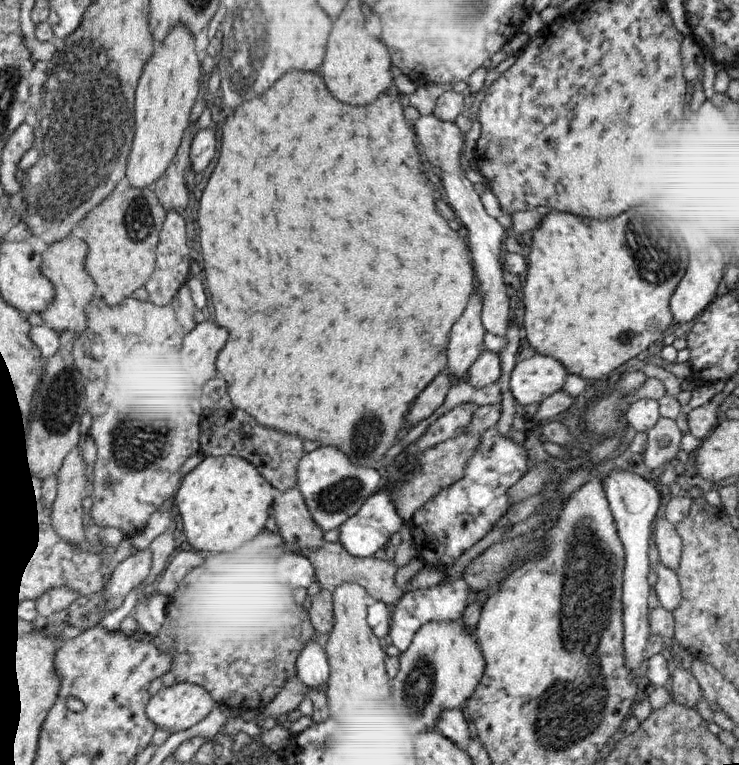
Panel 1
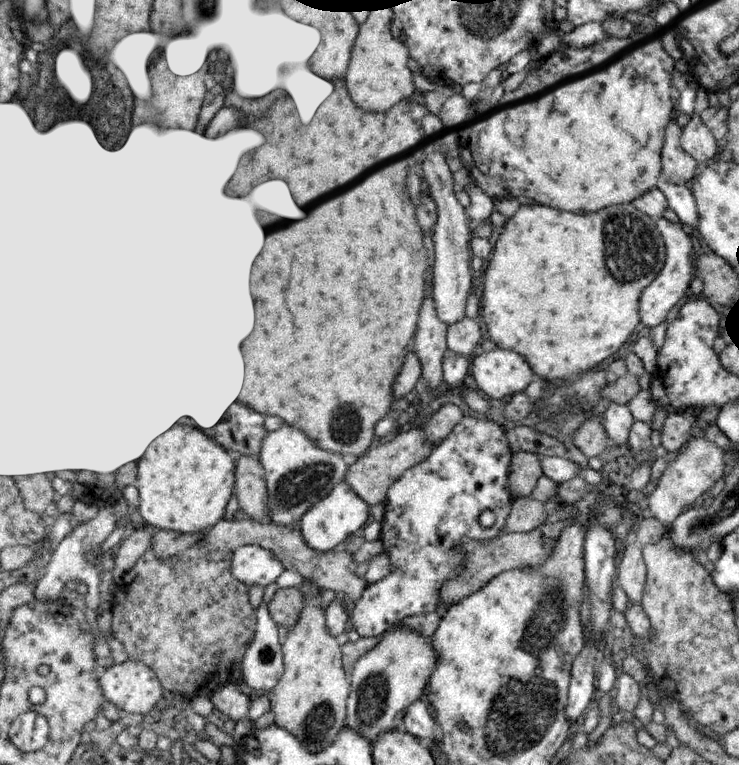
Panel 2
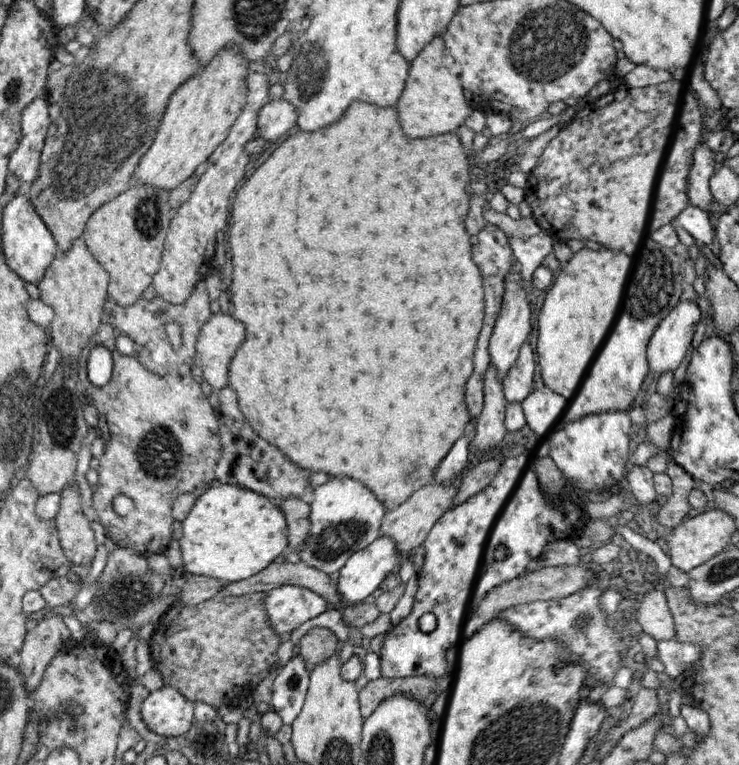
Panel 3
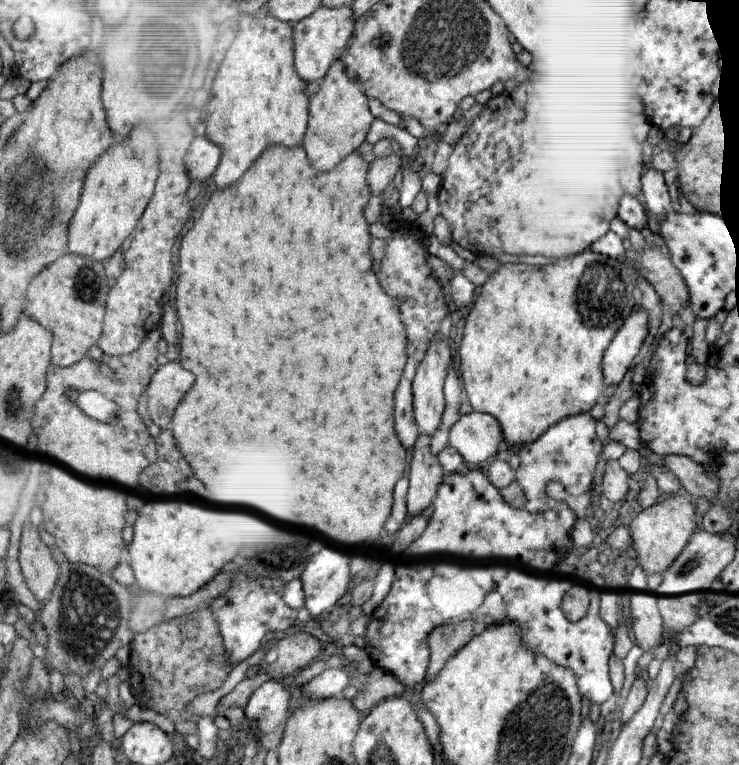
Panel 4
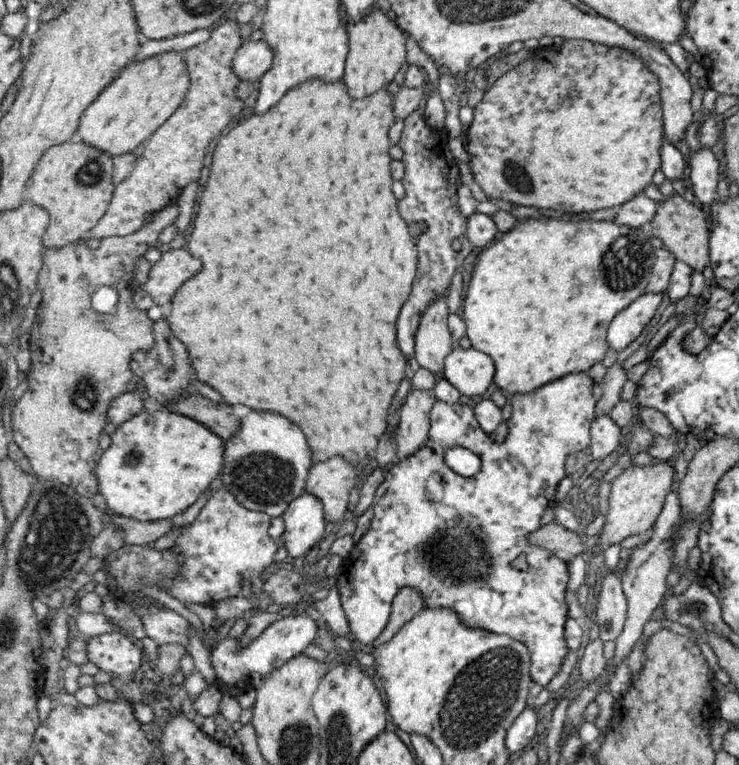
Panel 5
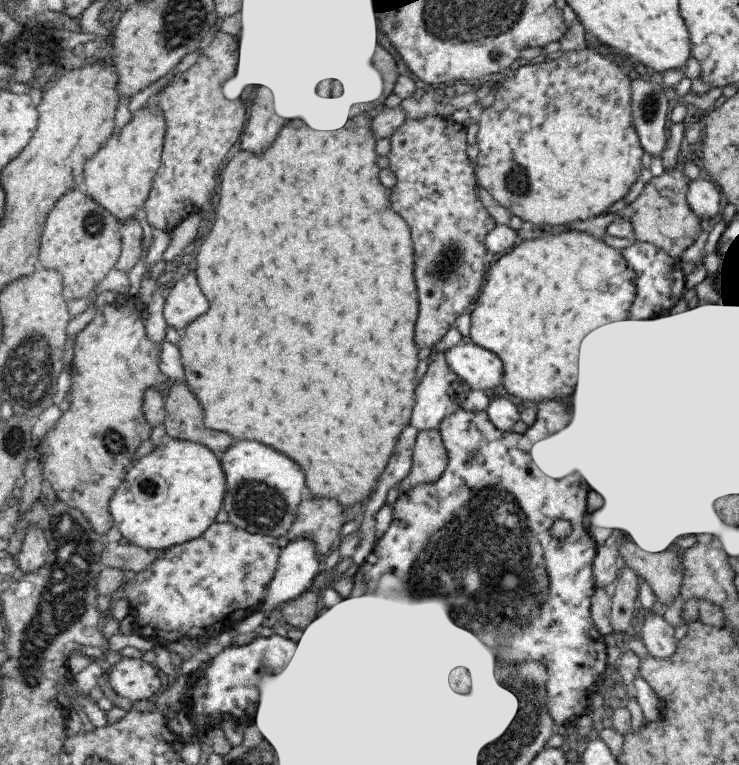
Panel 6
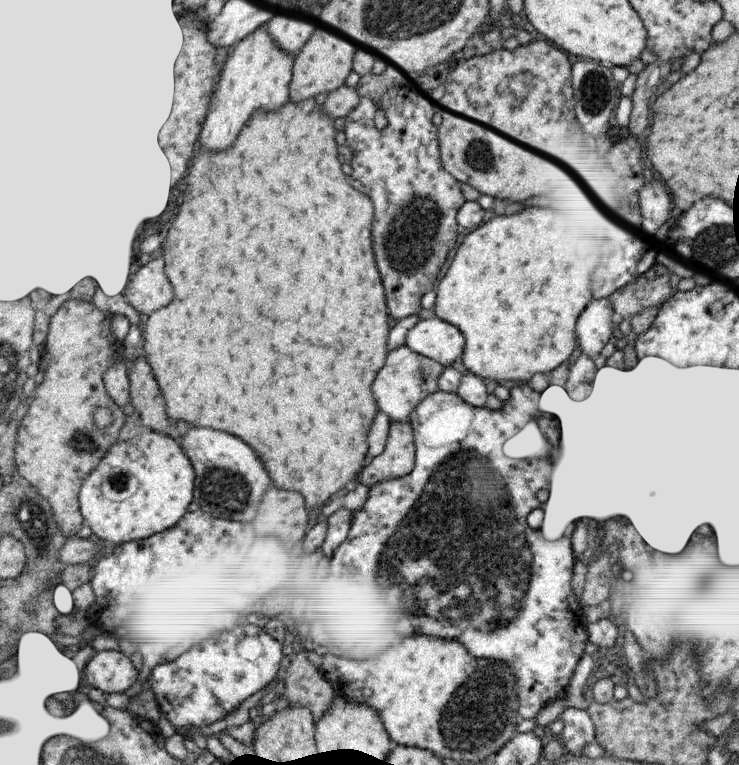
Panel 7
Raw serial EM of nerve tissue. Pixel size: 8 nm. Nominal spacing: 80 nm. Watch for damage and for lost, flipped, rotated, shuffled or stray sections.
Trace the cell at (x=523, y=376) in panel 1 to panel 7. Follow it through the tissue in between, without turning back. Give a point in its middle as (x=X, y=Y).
(x=435, y=340)

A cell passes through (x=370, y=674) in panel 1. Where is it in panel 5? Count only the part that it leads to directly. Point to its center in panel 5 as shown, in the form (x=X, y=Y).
(x=283, y=717)

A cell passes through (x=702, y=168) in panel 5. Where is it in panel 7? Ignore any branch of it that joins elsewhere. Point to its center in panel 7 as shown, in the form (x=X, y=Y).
(x=654, y=204)

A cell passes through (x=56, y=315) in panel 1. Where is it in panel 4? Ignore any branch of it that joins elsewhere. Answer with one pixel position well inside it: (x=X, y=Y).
(x=20, y=360)

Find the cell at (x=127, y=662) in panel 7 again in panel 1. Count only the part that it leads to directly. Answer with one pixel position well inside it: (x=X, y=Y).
(x=179, y=706)

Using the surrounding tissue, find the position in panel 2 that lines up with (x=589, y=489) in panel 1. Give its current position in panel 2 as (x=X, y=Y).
(x=563, y=499)

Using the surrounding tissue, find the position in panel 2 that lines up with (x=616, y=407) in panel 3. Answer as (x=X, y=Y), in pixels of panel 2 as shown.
(x=597, y=362)

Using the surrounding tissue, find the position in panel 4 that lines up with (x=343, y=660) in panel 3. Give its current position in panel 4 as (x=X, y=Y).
(x=327, y=664)

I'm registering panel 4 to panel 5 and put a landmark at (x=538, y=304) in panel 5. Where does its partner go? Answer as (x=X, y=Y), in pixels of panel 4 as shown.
(x=527, y=352)

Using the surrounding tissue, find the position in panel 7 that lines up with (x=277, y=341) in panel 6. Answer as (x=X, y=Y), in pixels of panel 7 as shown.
(x=246, y=327)

